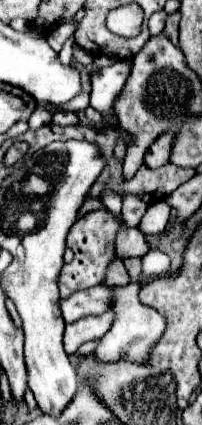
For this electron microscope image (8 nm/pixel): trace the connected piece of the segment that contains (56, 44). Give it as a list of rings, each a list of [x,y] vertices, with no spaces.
[[[62,23],[62,25],[56,25],[54,29],[50,29],[50,33],[46,35],[46,41],[50,43],[52,49],[60,51],[62,49],[62,43],[74,33],[76,29],[76,23]]]

